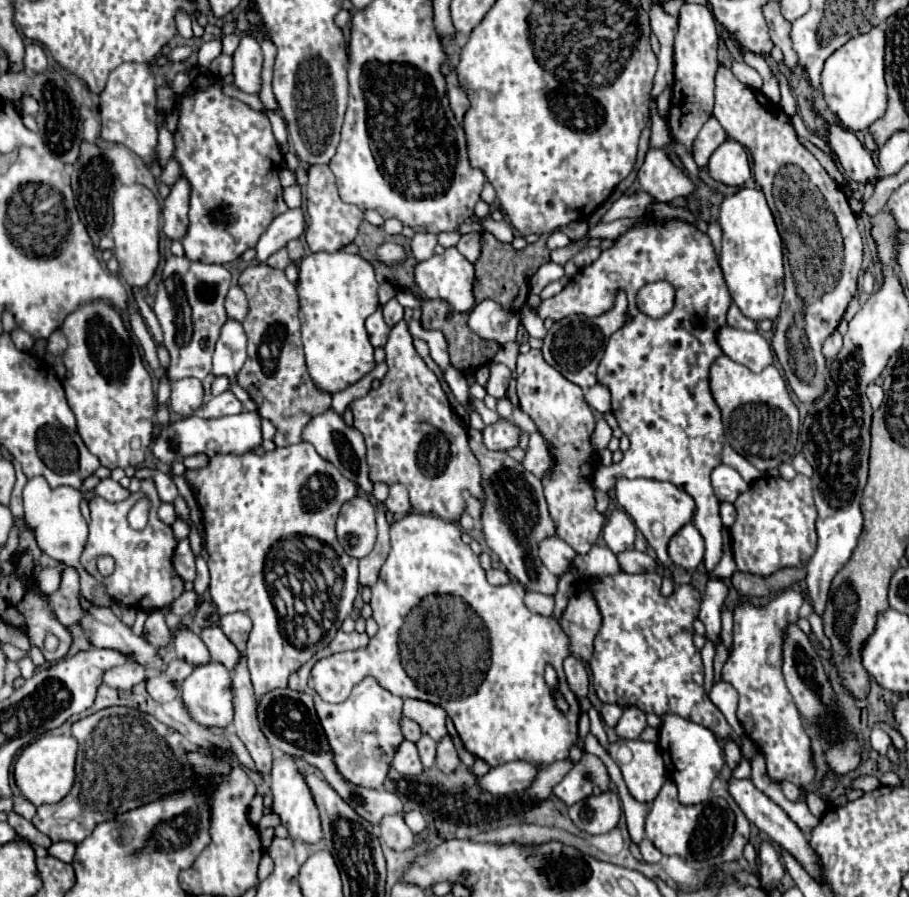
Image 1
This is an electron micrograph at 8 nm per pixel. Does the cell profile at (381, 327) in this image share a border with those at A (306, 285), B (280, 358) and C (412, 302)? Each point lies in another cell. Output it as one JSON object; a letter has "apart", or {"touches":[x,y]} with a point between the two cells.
{"A":{"touches":[366,329]},"B":"apart","C":"apart"}

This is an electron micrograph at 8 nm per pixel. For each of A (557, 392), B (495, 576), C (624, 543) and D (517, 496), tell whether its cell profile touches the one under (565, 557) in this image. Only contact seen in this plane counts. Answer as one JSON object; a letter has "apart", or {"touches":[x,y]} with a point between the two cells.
{"A":{"touches":[566,543]},"B":"apart","C":"apart","D":{"touches":[541,560]}}

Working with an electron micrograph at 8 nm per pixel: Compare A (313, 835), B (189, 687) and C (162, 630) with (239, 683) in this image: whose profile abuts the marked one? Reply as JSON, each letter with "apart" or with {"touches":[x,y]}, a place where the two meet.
{"A":{"touches":[271,766]},"B":{"touches":[232,694]},"C":"apart"}

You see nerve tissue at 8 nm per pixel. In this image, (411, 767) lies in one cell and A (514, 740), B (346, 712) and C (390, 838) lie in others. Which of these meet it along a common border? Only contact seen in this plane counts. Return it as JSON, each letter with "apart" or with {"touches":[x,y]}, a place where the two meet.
{"A":"apart","B":{"touches":[395,753]},"C":"apart"}

